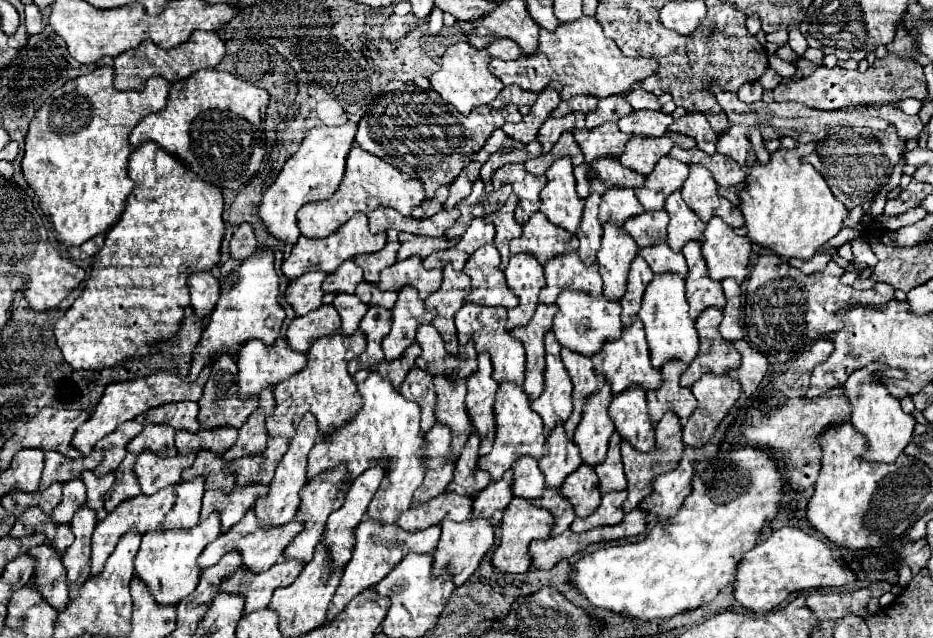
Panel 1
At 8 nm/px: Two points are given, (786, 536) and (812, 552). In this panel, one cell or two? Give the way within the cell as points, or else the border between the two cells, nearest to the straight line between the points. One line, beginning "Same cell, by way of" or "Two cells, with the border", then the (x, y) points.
Same cell, by way of (796, 550)

